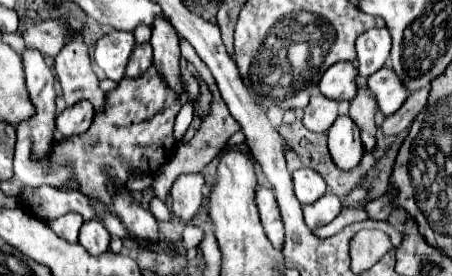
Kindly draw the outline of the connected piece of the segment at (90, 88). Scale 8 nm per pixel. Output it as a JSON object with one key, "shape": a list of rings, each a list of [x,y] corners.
{"shape":[[[82,38],[68,42],[56,56],[56,74],[62,84],[66,104],[76,104],[78,100],[90,100],[96,110],[104,106],[104,92],[98,86],[98,76],[92,72],[88,58],[88,48]]]}

